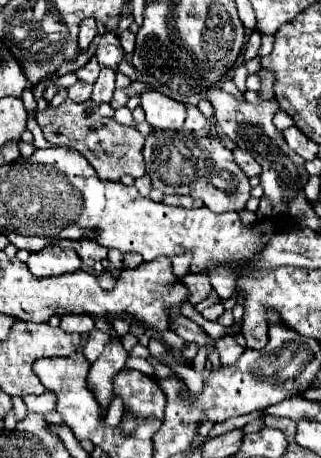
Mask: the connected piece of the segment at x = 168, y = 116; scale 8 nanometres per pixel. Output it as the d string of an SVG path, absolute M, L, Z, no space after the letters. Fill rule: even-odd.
M149 90L141 96L141 108L153 128L179 130L185 122L185 106L155 90Z

